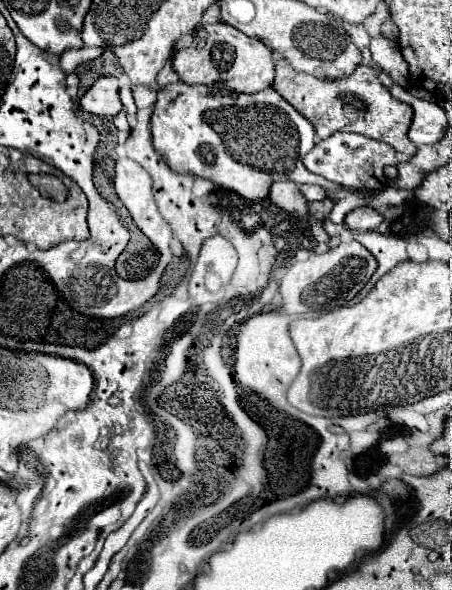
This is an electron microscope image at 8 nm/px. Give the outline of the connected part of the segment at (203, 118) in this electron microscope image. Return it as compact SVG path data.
M175 82L169 86L159 88L157 102L151 116L151 132L155 148L167 158L171 170L177 170L179 174L193 174L201 178L213 180L217 186L237 192L239 196L247 200L263 200L267 198L269 184L275 180L293 180L295 184L319 184L329 194L327 198L333 200L333 209L329 214L329 220L335 224L343 224L345 216L355 210L357 206L399 206L409 200L413 200L411 190L393 188L387 186L381 192L359 192L359 190L347 190L341 188L321 176L315 176L303 166L303 156L315 146L315 130L311 122L301 116L281 94L275 92L273 86L257 92L257 94L237 94L225 88L213 88L213 86L189 86L185 82Z

